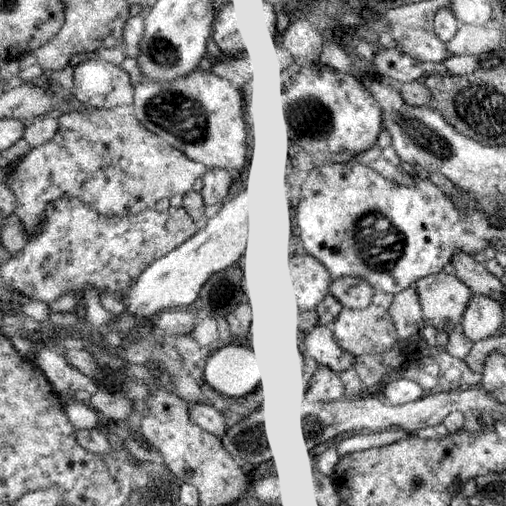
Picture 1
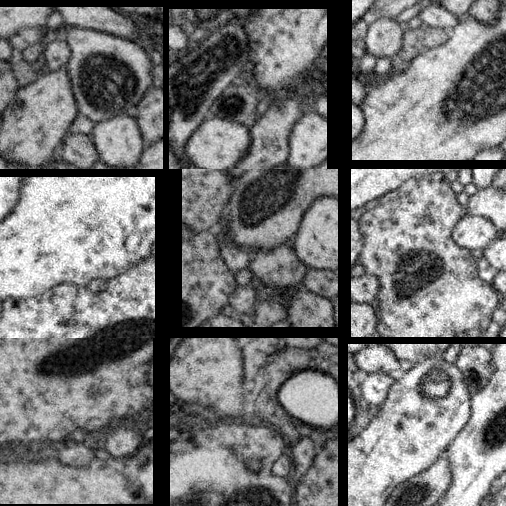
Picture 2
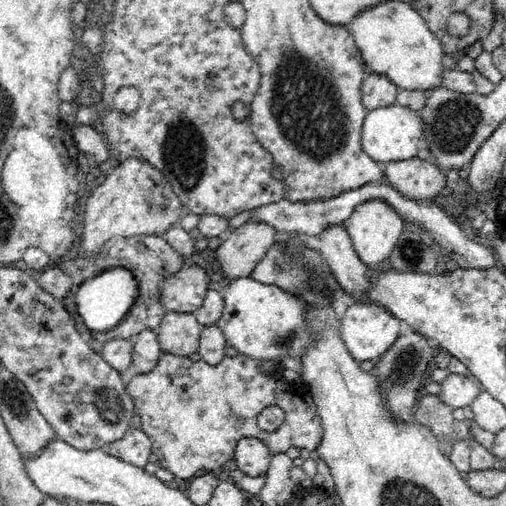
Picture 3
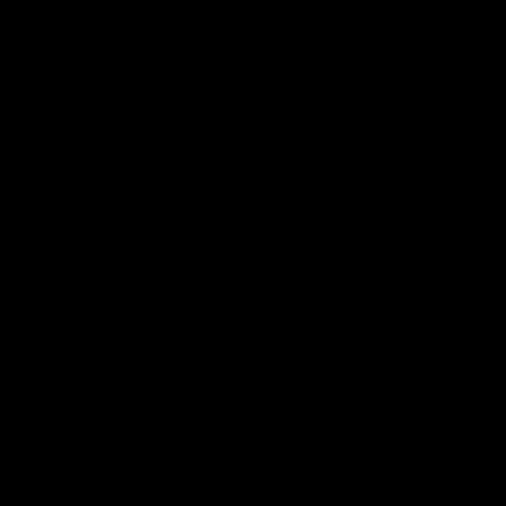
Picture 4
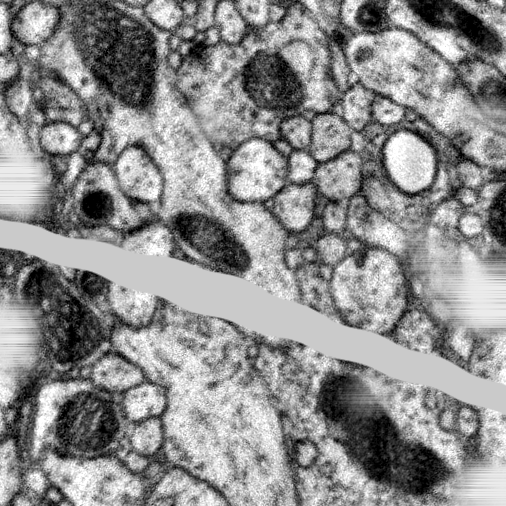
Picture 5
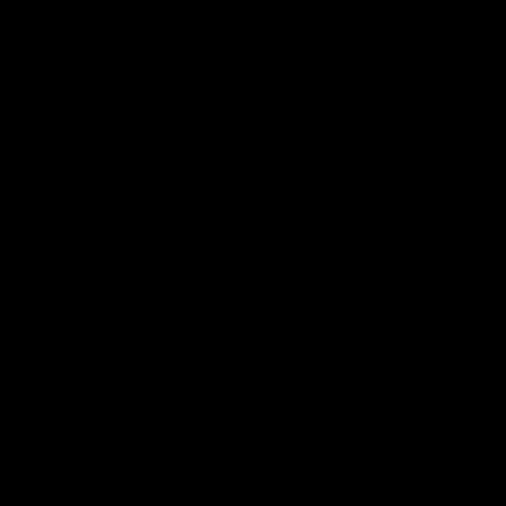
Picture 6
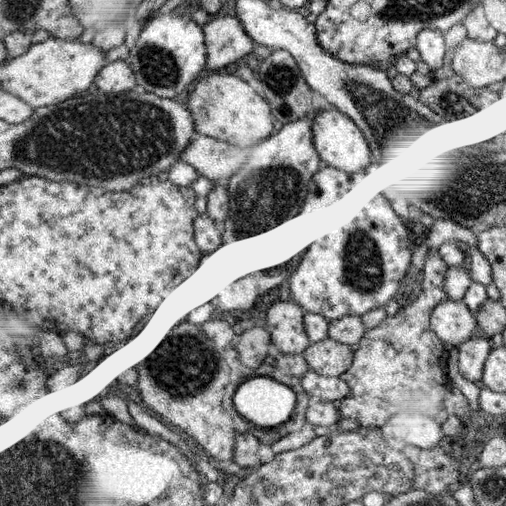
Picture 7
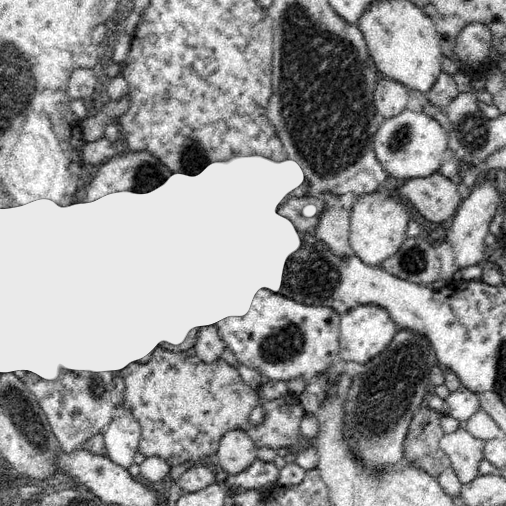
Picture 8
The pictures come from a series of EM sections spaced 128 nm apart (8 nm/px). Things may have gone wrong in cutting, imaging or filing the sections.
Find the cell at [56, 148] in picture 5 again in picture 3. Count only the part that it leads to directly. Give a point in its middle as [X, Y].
[456, 391]

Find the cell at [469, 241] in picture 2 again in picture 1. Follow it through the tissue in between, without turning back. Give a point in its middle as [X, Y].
[445, 298]

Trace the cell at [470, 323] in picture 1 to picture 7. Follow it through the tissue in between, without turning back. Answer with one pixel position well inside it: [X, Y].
[473, 354]

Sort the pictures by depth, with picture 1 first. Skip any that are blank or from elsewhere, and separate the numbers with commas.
1, 7, 8, 3, 2, 5

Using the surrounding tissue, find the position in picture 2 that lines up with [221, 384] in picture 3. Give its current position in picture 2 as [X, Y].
[400, 271]

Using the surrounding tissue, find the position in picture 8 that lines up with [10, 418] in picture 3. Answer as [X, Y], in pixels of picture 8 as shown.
[0, 401]

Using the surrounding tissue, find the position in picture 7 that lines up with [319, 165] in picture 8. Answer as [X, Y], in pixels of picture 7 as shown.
[169, 156]

